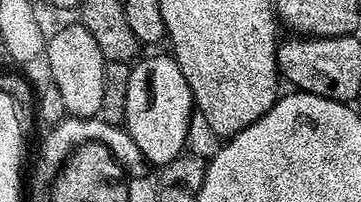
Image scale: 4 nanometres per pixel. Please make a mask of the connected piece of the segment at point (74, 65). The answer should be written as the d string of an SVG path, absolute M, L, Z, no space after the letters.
M81 22L66 24L59 32L49 33L44 58L52 70L56 90L60 90L60 98L64 98L67 113L71 116L97 117L102 111L106 59L100 54L100 46L96 46L96 38L88 34Z

